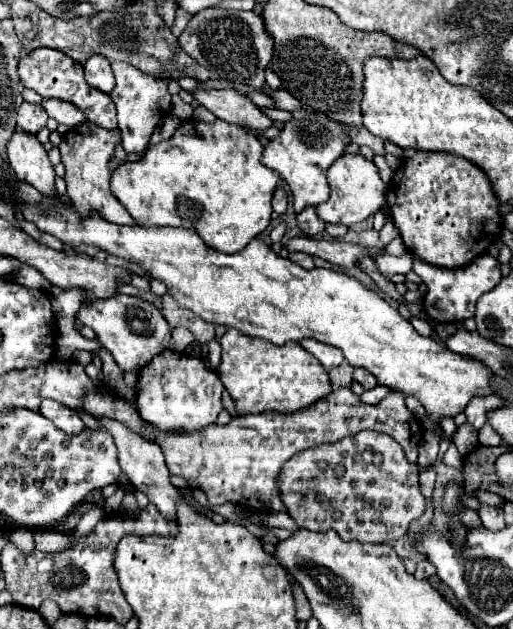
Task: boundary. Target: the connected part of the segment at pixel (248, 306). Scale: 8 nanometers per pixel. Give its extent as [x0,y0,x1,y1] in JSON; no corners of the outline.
[17,186,493,436]

